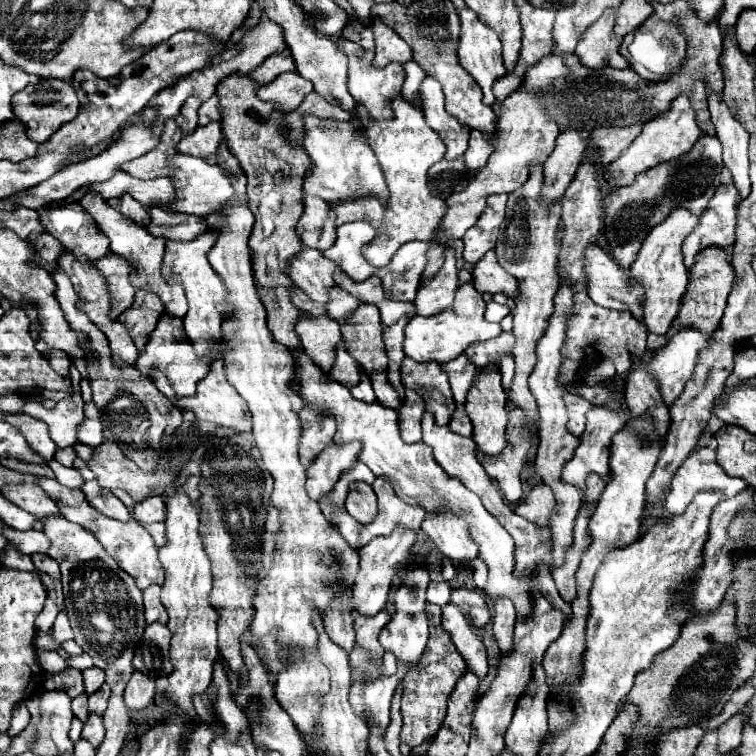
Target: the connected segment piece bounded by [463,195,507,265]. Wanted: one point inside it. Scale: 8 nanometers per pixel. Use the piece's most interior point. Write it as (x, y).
(481, 237)

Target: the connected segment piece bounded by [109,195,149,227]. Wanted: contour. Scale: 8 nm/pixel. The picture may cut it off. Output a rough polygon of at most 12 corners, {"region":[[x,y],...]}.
{"region":[[131,195],[111,199],[109,205],[137,221],[149,225],[149,211]]}

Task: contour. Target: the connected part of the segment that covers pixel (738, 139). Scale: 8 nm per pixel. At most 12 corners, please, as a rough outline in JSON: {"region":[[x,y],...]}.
{"region":[[709,91],[711,121],[733,173],[737,203],[749,195],[749,133]]}

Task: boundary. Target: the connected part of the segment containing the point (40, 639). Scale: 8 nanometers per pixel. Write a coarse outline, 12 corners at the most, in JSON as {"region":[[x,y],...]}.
{"region":[[37,633],[35,647],[57,651],[59,645],[51,633]]}

